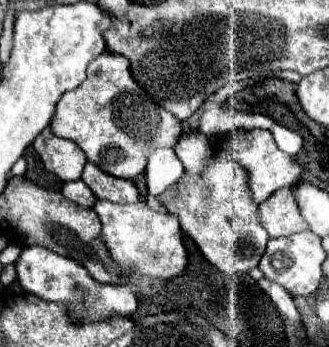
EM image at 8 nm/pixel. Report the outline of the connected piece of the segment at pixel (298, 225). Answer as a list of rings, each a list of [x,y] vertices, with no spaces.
[[[288,187],[278,189],[264,203],[260,203],[258,213],[262,227],[270,237],[288,237],[308,229],[308,223],[302,219],[302,213]]]

